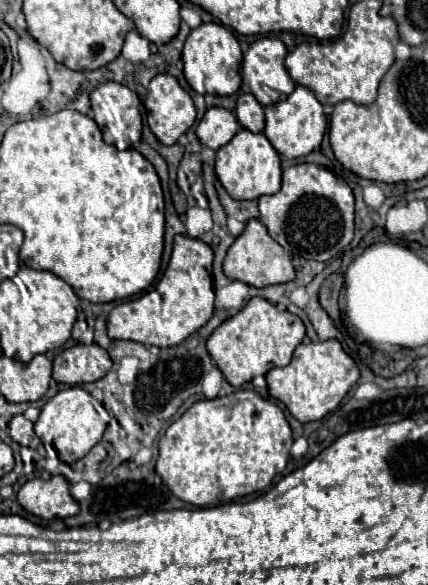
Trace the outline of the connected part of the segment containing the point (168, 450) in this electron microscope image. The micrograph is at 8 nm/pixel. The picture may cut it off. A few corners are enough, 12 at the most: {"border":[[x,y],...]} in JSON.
{"border":[[258,391],[196,401],[158,443],[178,499],[270,487],[290,425]]}

